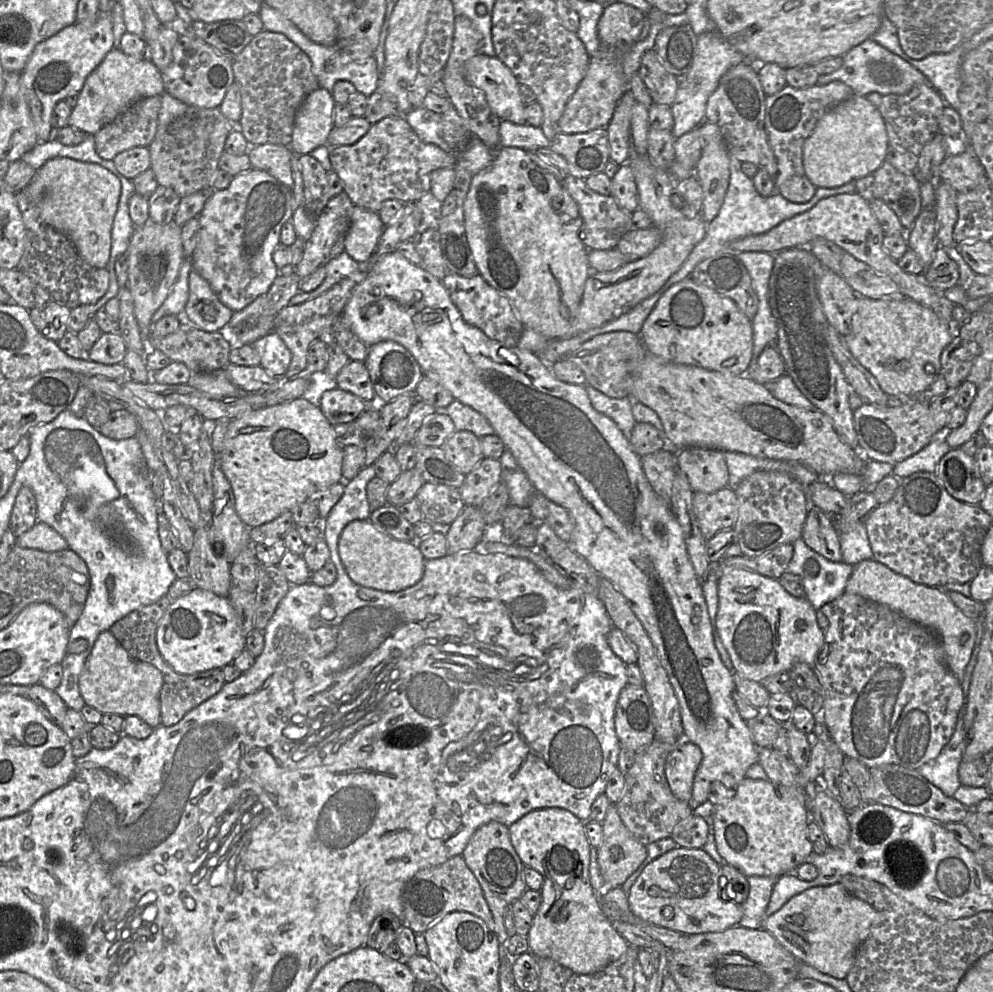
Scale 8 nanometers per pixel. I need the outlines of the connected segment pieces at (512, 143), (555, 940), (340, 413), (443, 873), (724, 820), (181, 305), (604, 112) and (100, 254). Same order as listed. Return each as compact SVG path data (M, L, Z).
M501 121L499 125L499 147L493 151L493 158L500 148L505 147L535 152L539 148L549 148L550 141L543 134L541 127Z
M548 807L526 813L508 828L512 845L524 866L537 870L543 876L543 885L540 889L541 903L526 935L529 952L535 957L550 958L576 974L588 975L601 971L620 958L627 951L629 944L603 913L599 895L591 886L589 878L591 845L584 823L567 809Z
M335 383L329 384L321 397L320 409L332 424L352 422L359 417L371 403L340 389Z
M455 855L442 864L417 872L404 885L402 902L403 925L408 926L415 934L424 934L432 924L453 911L466 911L474 914L495 932L494 920L483 890L462 855Z
M827 729L823 730L820 737L817 738L817 744L812 747L811 755L808 764L799 771L797 782L792 786L784 786L779 784L774 784L772 781L768 780L754 780L745 777L736 787L735 796L726 804L714 805L714 830L715 830L715 841L717 849L720 855L725 859L726 863L736 867L740 870L746 877L750 876L770 876L770 877L780 877L788 873L796 873L797 868L806 862L806 858L812 853L813 846L808 836L808 824L810 821L810 813L808 810L808 793L812 792L813 787L821 781L821 777L824 771L825 757L828 751L828 743L831 736Z
M185 258L167 298L152 316L152 325L167 315L182 316L189 298L188 278L192 270L191 258Z
M612 2L604 7L597 24L599 48L590 56L586 74L564 108L558 121L559 133L585 133L608 126L617 104L628 91L623 55L638 41L645 19L646 14L624 3Z
M52 158L36 170L35 181L42 181L45 192L40 202L42 218L54 229L66 235L83 260L92 267L106 268L110 258L111 231L121 194L120 180L103 166L71 158Z

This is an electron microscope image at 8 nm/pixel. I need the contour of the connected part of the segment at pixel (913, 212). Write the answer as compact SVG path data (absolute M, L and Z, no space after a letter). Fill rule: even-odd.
M885 160L876 171L855 180L854 183L855 193L861 195L868 202L873 199L883 200L896 213L905 233L912 228L922 210L921 183L914 174L903 174Z

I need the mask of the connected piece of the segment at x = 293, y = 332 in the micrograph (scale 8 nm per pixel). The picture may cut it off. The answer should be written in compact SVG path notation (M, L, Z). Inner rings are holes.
M363 267L361 272L343 278L320 296L301 304L289 304L275 316L273 331L281 337L291 352L291 362L285 373L285 379L294 378L306 370L310 344L319 339L321 333L326 328L332 327L341 317L353 288L365 277L365 271L366 268Z

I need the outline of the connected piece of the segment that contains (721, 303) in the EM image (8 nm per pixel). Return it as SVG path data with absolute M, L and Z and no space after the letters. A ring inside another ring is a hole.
M691 277L661 296L639 335L648 353L674 364L740 376L747 372L752 360L752 320L731 299L695 283Z

